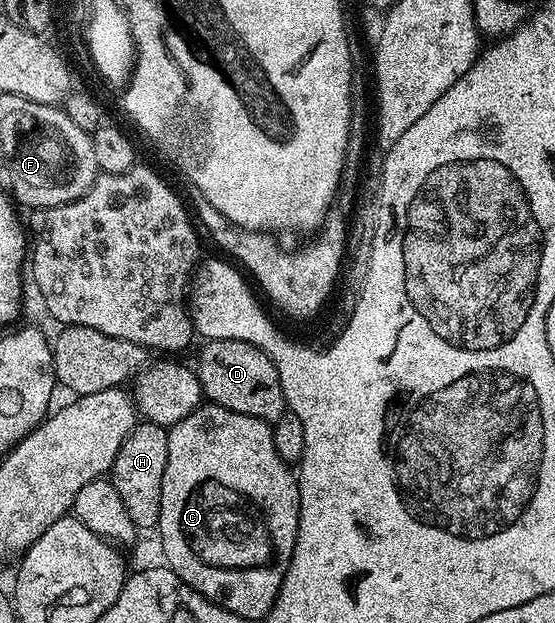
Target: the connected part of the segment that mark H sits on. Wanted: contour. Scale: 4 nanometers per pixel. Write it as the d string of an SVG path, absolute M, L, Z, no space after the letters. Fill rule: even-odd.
M150 422L136 423L135 429L125 438L121 450L117 450L117 458L113 462L109 479L121 494L121 502L125 502L125 510L129 510L129 518L133 518L136 529L158 529L161 514L161 478L165 478L165 462L169 458L168 429L160 424Z

